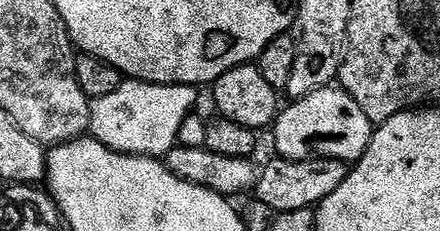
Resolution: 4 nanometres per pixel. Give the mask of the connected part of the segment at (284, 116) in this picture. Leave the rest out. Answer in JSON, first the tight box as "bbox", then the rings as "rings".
{"bbox":[271,84,375,164],"rings":[[[330,84],[311,92],[311,96],[294,98],[288,103],[290,106],[280,111],[277,115],[277,121],[271,127],[273,134],[273,146],[276,157],[286,158],[292,162],[308,162],[314,156],[324,160],[339,160],[346,164],[355,164],[363,155],[369,151],[369,145],[373,139],[375,123],[359,108],[359,104],[349,93],[341,89],[340,85]]]}

